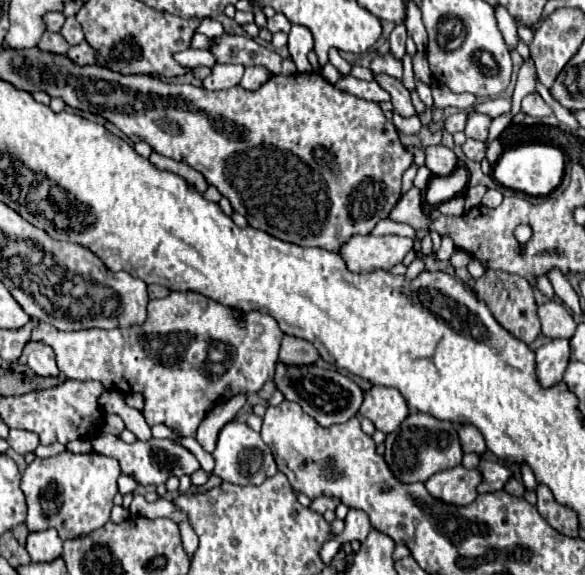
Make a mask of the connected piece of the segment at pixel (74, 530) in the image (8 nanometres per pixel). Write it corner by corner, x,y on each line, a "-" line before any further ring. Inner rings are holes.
62,451
56,457
40,459
36,457
22,473
22,491
28,501
28,531
58,531
60,539
78,539
94,529
100,529
110,521
110,511
114,507
112,499
118,493
116,479
120,477
120,463
114,457
100,453
74,455

